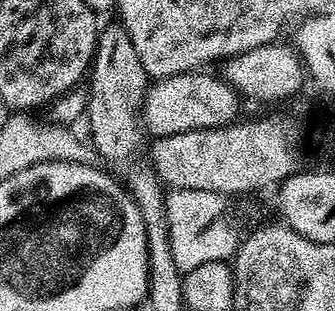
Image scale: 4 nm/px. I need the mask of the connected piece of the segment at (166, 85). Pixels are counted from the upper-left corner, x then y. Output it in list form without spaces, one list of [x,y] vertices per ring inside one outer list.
[[[192,70],[190,72],[182,72],[176,76],[164,76],[156,79],[148,87],[141,109],[146,131],[152,137],[158,138],[181,134],[189,130],[201,130],[202,128],[226,128],[227,125],[236,123],[237,117],[240,115],[238,112],[239,104],[241,105],[241,97],[238,92],[234,92],[227,85],[226,80],[218,75],[215,76],[210,76],[207,70]]]

